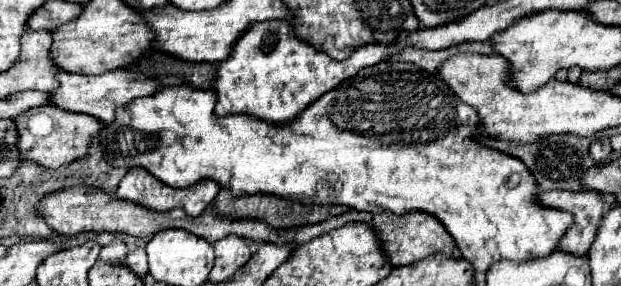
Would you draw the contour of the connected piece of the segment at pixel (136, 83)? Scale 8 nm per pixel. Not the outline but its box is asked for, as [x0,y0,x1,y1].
[49,69,159,123]

